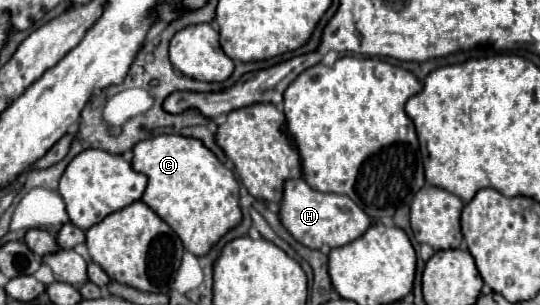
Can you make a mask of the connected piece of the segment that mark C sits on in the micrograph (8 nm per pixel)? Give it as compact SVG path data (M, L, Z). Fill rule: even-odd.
M159 135L145 139L135 145L135 157L131 161L135 171L141 171L149 177L147 189L143 193L143 203L147 203L183 241L183 247L193 255L201 257L207 255L223 235L227 235L233 227L237 227L243 219L241 205L239 205L239 181L235 179L233 171L227 169L211 149L203 145L203 141L183 135Z

